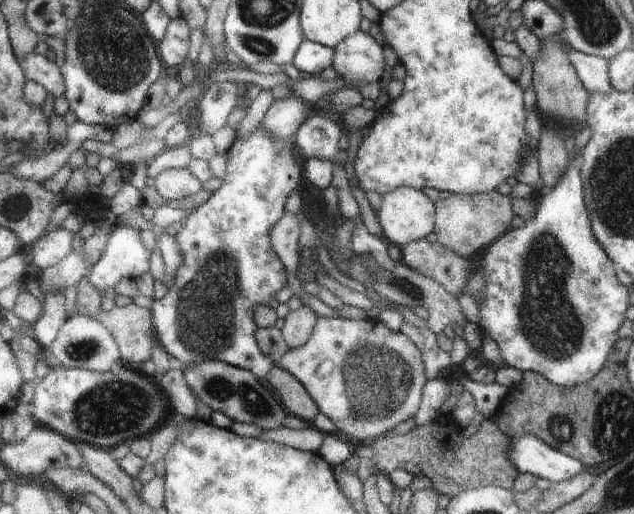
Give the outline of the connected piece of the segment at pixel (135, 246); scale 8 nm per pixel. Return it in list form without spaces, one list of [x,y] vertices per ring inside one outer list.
[[[130,226],[114,229],[100,259],[98,259],[88,274],[90,283],[102,292],[103,311],[108,311],[114,307],[114,298],[117,294],[115,287],[118,285],[118,283],[120,283],[120,281],[122,281],[122,279],[137,279],[138,276],[143,276],[146,272],[148,272],[148,269],[150,269],[150,257],[152,257],[152,252],[156,251],[158,251],[158,249],[149,250],[144,245],[140,230],[136,230]]]

